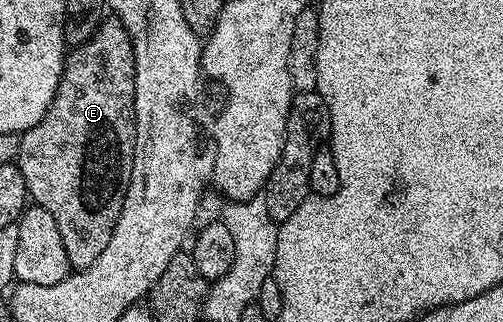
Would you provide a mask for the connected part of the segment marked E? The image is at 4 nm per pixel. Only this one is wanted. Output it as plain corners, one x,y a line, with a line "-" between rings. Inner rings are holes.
117,19
103,20
102,24
83,45
75,45
66,54
66,66
62,68
62,78
56,87
56,95
40,123
28,132
21,134
20,155
16,162
20,175
24,175
24,183
29,200
33,204
44,207
44,211
56,219
56,227
60,227
60,239
64,239
64,251
68,254
71,270
77,271
84,267
92,267
100,251
108,247
108,239
116,231
116,219
120,219
120,211
124,207
124,195
128,191
128,183
132,175
132,159
134,158
134,48
130,36
121,21

